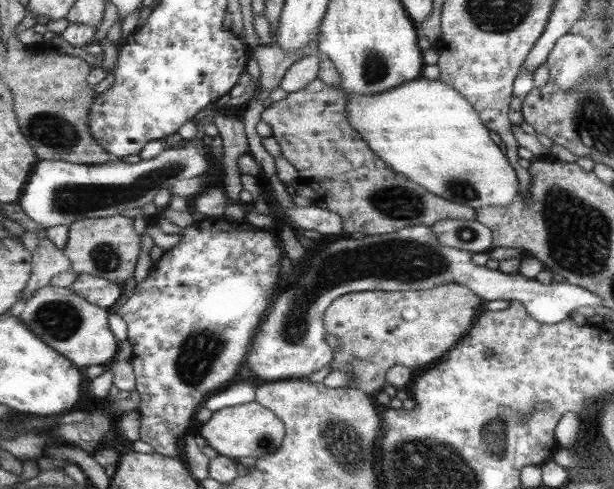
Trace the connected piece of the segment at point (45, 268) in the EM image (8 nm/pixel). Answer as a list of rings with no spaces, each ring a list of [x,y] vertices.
[[[42,227],[38,231],[40,237],[40,246],[33,251],[33,272],[31,280],[24,289],[24,303],[28,302],[36,290],[50,285],[50,281],[66,273],[72,264],[70,258],[65,254],[65,250],[58,248],[46,234],[47,229]]]

